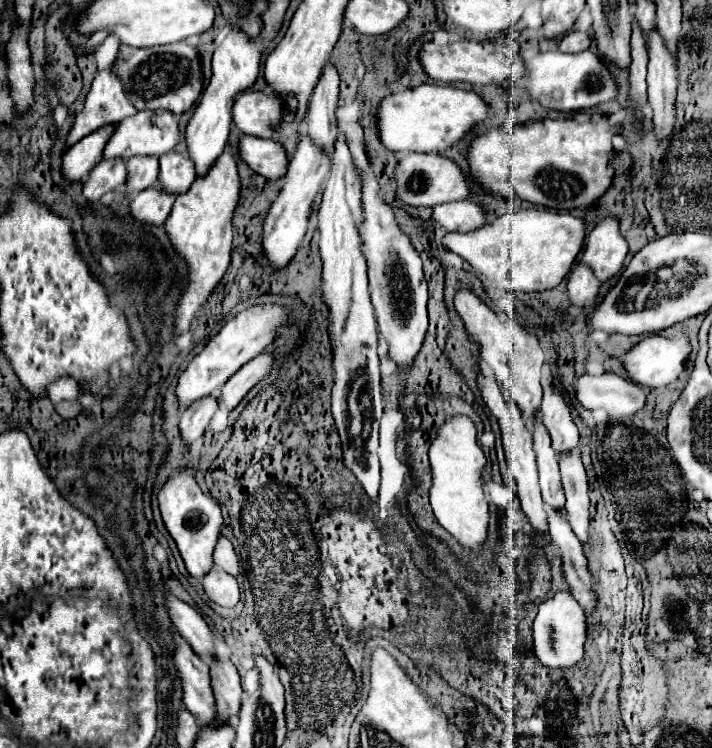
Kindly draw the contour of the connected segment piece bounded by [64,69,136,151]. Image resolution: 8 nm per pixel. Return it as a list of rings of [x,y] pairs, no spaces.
[[[110,69],[100,71],[90,87],[84,109],[74,119],[64,143],[64,151],[78,143],[84,135],[90,135],[106,125],[118,125],[122,119],[132,115],[136,115],[136,109],[128,101],[122,83]]]

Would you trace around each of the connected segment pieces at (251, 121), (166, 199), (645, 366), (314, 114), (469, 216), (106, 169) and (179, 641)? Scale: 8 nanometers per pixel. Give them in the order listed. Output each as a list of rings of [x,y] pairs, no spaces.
[[[246,91],[236,97],[236,103],[232,107],[232,121],[242,133],[274,139],[274,127],[280,123],[282,115],[280,105],[282,99],[272,93]]]
[[[154,187],[140,191],[138,195],[134,195],[134,199],[130,203],[130,217],[134,221],[138,221],[140,225],[156,225],[158,227],[168,217],[174,199],[176,199],[174,195],[164,195]]]
[[[648,335],[644,337],[638,345],[634,345],[630,351],[618,355],[618,361],[624,363],[624,369],[628,373],[628,379],[640,387],[666,387],[668,383],[676,381],[678,375],[682,373],[684,369],[684,361],[690,353],[690,343],[688,339],[684,337],[684,347],[678,345],[678,343],[672,343],[668,339],[664,339],[662,335]]]
[[[326,63],[320,83],[316,85],[308,115],[306,115],[306,137],[310,137],[328,157],[334,151],[336,143],[336,107],[338,107],[338,73],[336,69]]]
[[[470,199],[464,201],[456,201],[456,203],[444,203],[444,205],[436,205],[432,209],[432,219],[442,225],[444,231],[474,231],[476,227],[482,227],[484,223],[488,223],[492,217],[476,203],[472,203]]]
[[[102,159],[82,185],[82,193],[88,201],[98,201],[104,193],[124,187],[126,165],[122,159]]]
[[[172,633],[172,641],[174,641],[172,663],[176,667],[178,679],[182,681],[182,693],[184,693],[182,701],[196,719],[210,723],[216,717],[216,703],[210,687],[208,663],[202,661],[192,651],[190,643],[182,635]]]

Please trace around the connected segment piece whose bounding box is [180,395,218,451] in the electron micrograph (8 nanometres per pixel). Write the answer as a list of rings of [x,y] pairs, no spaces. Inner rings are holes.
[[[206,397],[200,399],[196,403],[192,403],[180,417],[180,435],[182,441],[186,445],[188,451],[192,451],[192,447],[198,443],[198,439],[202,437],[204,429],[208,427],[212,415],[218,409],[218,397]]]

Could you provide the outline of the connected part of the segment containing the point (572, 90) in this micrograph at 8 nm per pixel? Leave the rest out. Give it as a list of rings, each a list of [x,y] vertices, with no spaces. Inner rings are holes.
[[[586,49],[576,55],[546,51],[542,55],[524,61],[524,65],[526,71],[524,77],[520,79],[520,85],[528,91],[528,97],[532,101],[538,101],[548,109],[580,111],[616,97],[614,79],[594,49]]]

